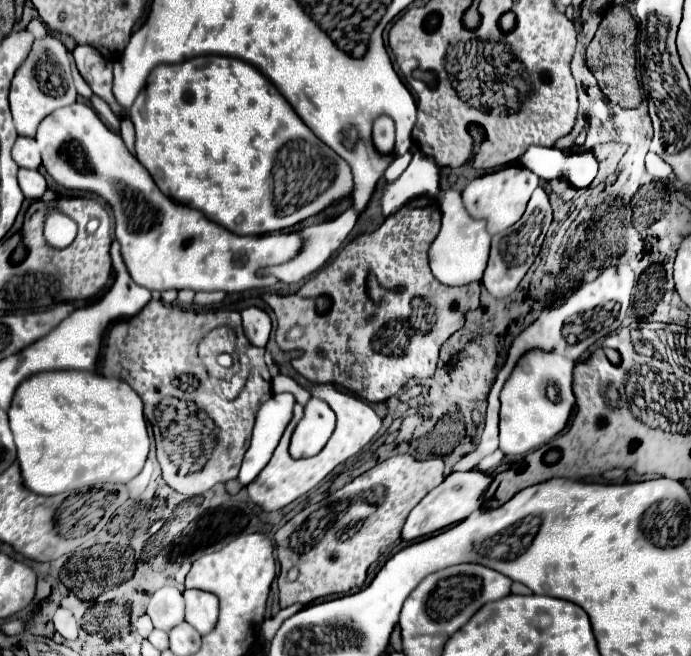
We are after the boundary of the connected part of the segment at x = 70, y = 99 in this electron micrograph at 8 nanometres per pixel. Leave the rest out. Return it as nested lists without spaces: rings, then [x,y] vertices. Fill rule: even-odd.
[[[46,35],[44,39],[38,39],[28,55],[28,59],[20,65],[12,79],[12,89],[10,89],[10,109],[14,117],[14,125],[18,135],[24,137],[34,137],[36,127],[40,121],[50,115],[52,111],[66,107],[74,103],[78,97],[72,75],[70,75],[70,61],[68,61],[68,51],[64,43],[52,35]]]

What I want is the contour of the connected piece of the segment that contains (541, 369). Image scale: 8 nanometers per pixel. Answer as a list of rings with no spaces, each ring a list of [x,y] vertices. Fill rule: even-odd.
[[[530,351],[518,361],[500,393],[500,451],[504,455],[526,455],[530,451],[536,451],[564,429],[574,405],[568,373],[572,369],[574,361],[542,351]],[[552,373],[558,373],[558,401],[552,401],[546,391],[548,385],[554,383]]]

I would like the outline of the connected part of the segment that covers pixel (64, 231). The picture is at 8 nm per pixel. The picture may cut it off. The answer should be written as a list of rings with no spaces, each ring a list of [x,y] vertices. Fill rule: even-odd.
[[[48,191],[44,197],[42,197],[46,203],[50,203],[50,215],[48,215],[48,219],[46,219],[46,227],[44,227],[44,235],[46,235],[46,241],[52,245],[52,247],[56,247],[56,249],[64,249],[64,247],[68,247],[72,241],[74,241],[74,237],[76,237],[76,223],[70,219],[70,217],[66,217],[66,215],[62,215],[62,213],[58,213],[56,209],[54,209],[54,199],[56,199],[56,195],[52,193],[52,191]]]

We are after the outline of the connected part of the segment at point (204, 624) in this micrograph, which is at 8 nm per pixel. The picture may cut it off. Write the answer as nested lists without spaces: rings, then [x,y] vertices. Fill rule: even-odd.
[[[188,589],[184,591],[184,599],[186,599],[186,621],[200,635],[210,633],[219,616],[219,600],[216,595],[200,589]]]

